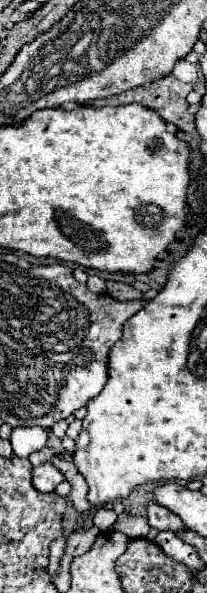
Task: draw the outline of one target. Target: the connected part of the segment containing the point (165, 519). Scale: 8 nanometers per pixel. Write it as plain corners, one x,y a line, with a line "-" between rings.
155,502
147,504
147,520
149,520
149,526
157,528
157,530
169,530
175,534
181,534
185,530
183,522
175,514
171,514
167,508
163,508

